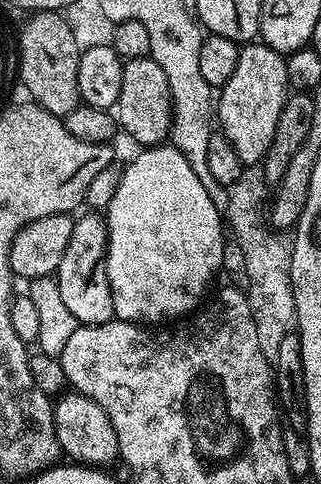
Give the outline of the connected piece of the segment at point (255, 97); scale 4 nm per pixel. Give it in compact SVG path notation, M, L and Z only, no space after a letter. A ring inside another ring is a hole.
M262 41L240 46L237 70L217 95L217 127L233 141L233 149L237 149L237 157L244 165L262 164L267 156L288 94L286 58Z

